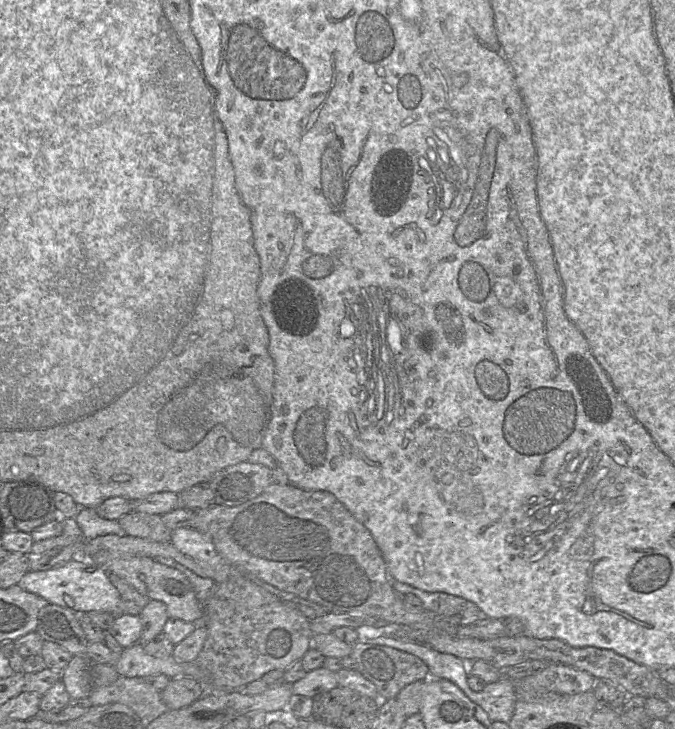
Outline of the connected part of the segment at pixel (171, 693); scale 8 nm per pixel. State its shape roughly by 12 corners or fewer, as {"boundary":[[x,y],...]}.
{"boundary":[[191,677],[170,679],[161,691],[169,710],[192,705],[203,685]]}

